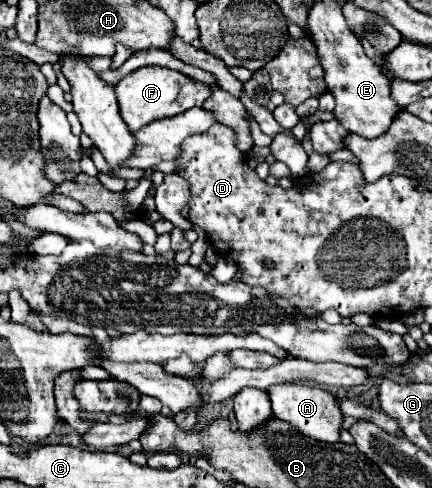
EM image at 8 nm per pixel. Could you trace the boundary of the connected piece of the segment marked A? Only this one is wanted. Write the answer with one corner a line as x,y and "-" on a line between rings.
278,384
278,386
270,386
268,394
272,400
274,416
292,424
294,430
298,430
300,434
320,442
340,440
340,428
342,428
344,416
340,414
340,406
336,406
338,400
326,390
320,390
318,386
308,386
308,384

